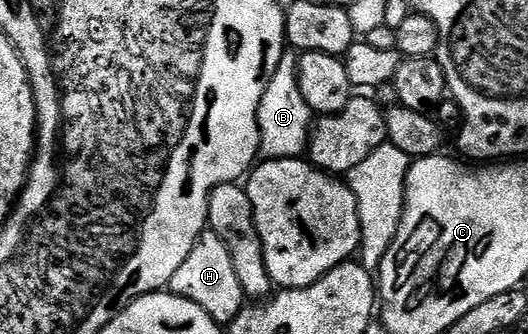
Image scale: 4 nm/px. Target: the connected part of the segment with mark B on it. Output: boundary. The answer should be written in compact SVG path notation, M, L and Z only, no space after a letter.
M284 50L277 69L271 74L265 93L261 97L261 105L257 109L259 122L259 154L264 160L297 159L308 150L313 126L313 112L305 105L305 97L301 97L301 89L297 89L297 55L294 50Z

